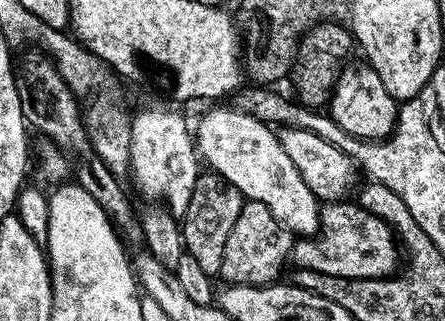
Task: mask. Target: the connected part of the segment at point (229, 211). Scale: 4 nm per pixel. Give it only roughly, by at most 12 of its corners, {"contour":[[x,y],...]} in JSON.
{"contour":[[199,175],[180,218],[186,255],[214,278],[244,197]]}

